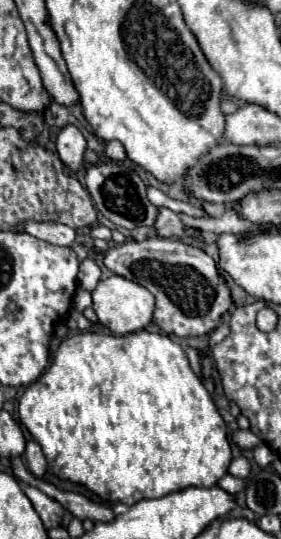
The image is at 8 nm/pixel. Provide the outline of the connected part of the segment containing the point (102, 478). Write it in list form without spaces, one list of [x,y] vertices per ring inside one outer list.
[[[146,330],[132,332],[126,336],[114,336],[114,334],[100,334],[100,332],[82,332],[72,338],[62,340],[60,348],[54,354],[54,360],[50,368],[24,392],[20,400],[20,422],[30,430],[32,438],[42,446],[42,452],[48,460],[48,466],[58,478],[66,478],[70,482],[82,484],[94,494],[98,494],[104,502],[122,502],[130,506],[132,502],[138,502],[142,498],[160,498],[166,496],[168,492],[176,492],[186,486],[202,486],[202,488],[212,488],[218,484],[218,480],[228,472],[228,466],[232,462],[232,450],[226,434],[226,424],[222,416],[216,410],[216,404],[204,384],[198,380],[198,376],[192,372],[188,364],[188,356],[182,350],[182,346],[172,342],[166,334],[150,334]]]

